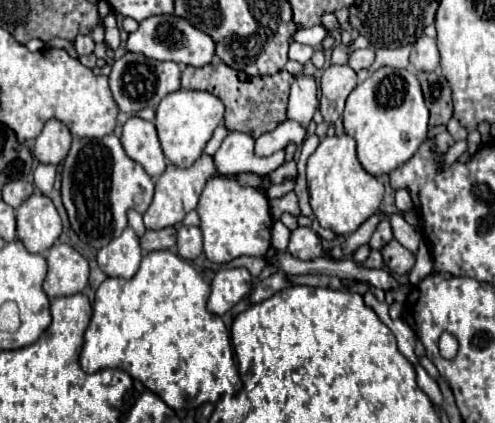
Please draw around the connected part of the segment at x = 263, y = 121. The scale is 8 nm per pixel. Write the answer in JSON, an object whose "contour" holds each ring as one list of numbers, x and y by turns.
{"contour":[[219,59,205,67,185,67,185,71,181,73,181,87,207,91,223,101,225,127,229,131,241,131,255,139,259,139,263,133,273,131,283,121,287,121,289,81,293,81,293,75,289,75,287,71,279,71,267,77,251,77,247,73,227,67]]}

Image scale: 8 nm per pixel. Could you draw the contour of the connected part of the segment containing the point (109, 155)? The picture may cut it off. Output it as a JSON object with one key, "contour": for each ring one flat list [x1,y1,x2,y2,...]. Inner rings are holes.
{"contour":[[115,135,101,139,73,139,69,155,63,161,61,197,67,209,73,231,79,239,95,249,105,247,113,237,119,237,127,227,127,211,137,209,145,213,153,199,153,181,145,169,135,169,121,141]]}

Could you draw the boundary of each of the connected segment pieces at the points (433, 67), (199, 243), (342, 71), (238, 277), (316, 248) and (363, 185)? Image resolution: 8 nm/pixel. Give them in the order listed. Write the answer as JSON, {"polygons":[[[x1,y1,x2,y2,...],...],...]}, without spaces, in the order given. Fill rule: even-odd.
{"polygons":[[[421,37,411,53,411,65,415,71,437,71,439,69,439,49,437,41,431,37]],[[181,227,177,235,177,251,183,259,193,261,203,253,203,237,199,227]],[[331,65,321,75,319,111,325,121,335,123,343,115,345,99,357,85,357,75,349,65]],[[223,267,213,275,211,295,207,309,215,315,225,315,235,303,239,303,253,285,253,277,245,267]],[[297,227,291,233,291,241,289,241,289,249,287,249,293,257,301,259,301,261,311,261,323,255,323,247,321,247,321,237,311,229,311,227]],[[349,135,325,137,317,151,307,161,307,183,311,193,311,209,321,227,331,229,337,235,353,233,363,221,379,211,383,199,383,183,367,173,355,151,355,139]]]}

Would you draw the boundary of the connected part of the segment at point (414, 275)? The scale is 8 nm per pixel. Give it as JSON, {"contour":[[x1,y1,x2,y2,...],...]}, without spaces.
{"contour":[[423,241,419,245,419,253,417,253,417,263,415,267,409,271,409,283,417,285,423,277,427,277,433,271,433,259,431,259,431,251,429,245]]}

